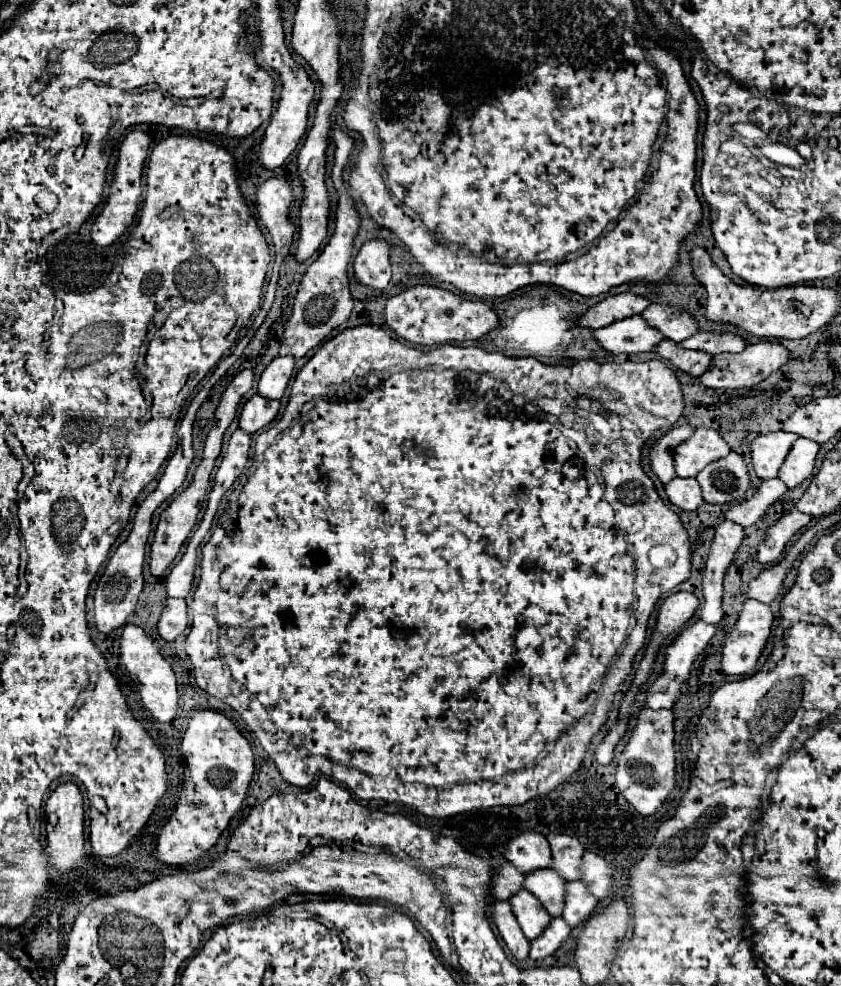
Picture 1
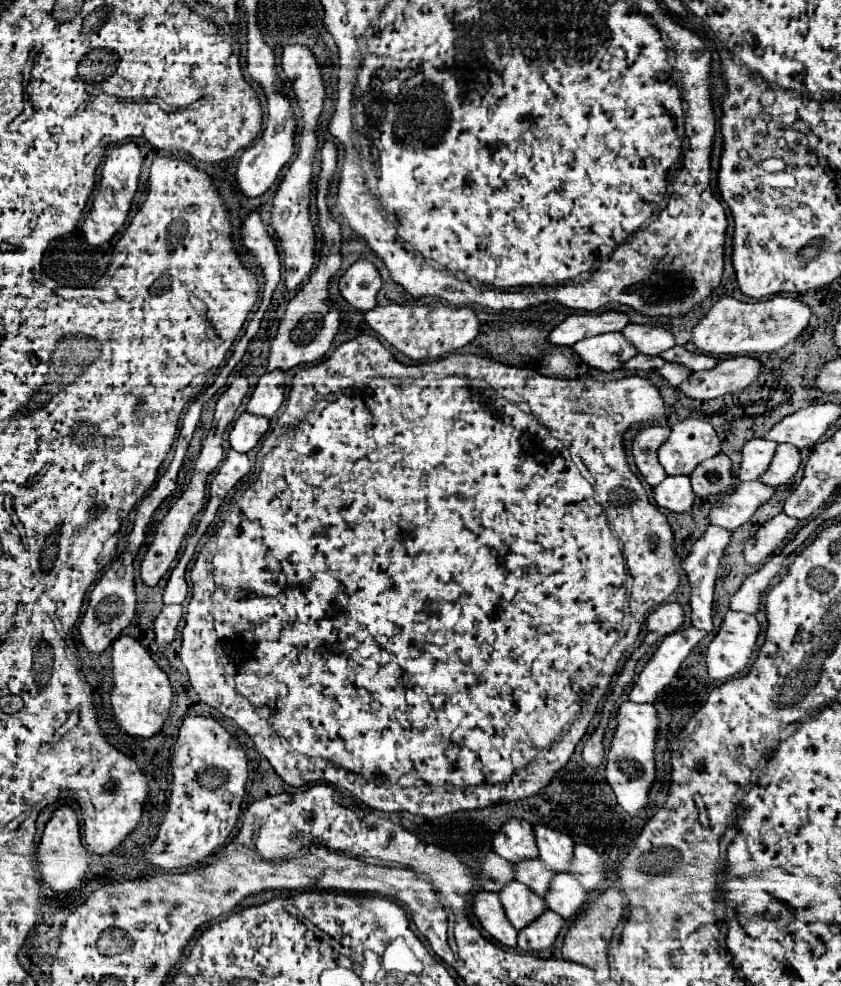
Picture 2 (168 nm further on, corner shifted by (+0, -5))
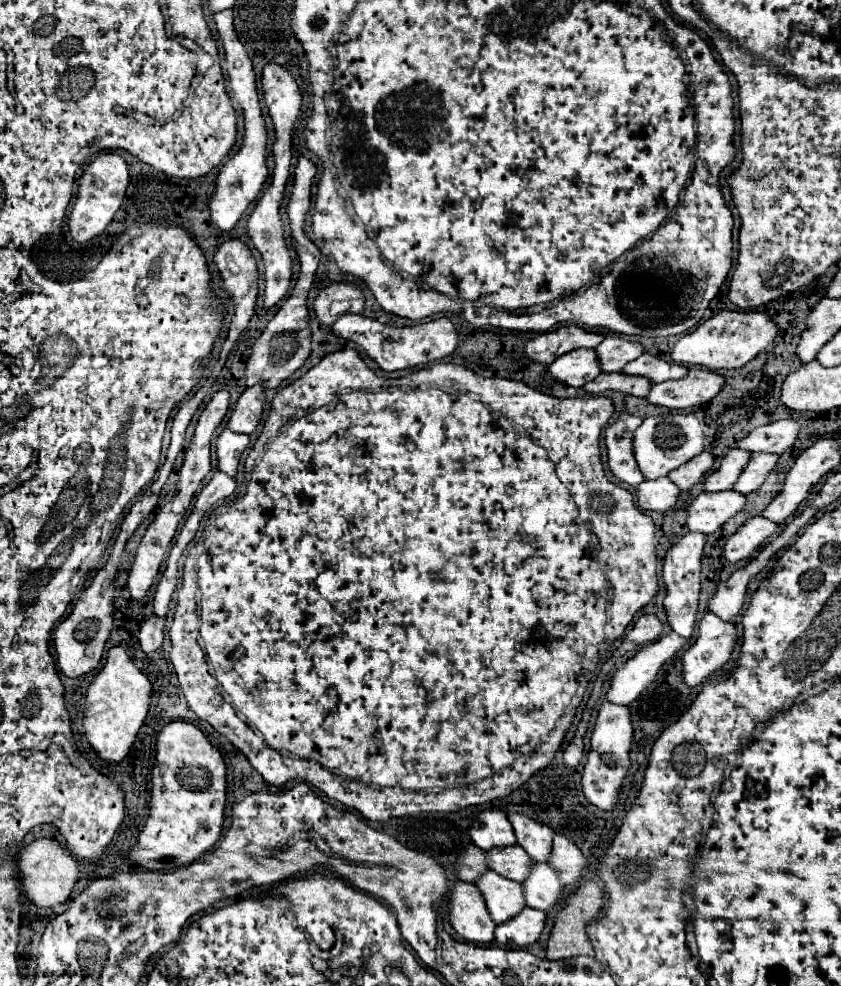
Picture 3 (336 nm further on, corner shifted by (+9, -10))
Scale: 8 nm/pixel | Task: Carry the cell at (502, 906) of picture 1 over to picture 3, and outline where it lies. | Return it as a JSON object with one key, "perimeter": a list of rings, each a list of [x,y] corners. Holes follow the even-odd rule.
{"perimeter":[[[457,882],[449,892],[449,922],[467,942],[493,942],[495,922],[491,920],[485,900],[475,884]]]}

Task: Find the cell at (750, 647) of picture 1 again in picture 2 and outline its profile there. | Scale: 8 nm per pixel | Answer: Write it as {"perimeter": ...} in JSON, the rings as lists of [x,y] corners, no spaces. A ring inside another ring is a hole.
{"perimeter":[[[728,611],[718,635],[706,649],[708,675],[716,681],[730,679],[748,667],[754,653],[760,623],[754,615]]]}

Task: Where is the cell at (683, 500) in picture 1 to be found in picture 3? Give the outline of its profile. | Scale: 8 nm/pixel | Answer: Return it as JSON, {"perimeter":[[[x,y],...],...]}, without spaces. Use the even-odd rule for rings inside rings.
{"perimeter":[[[669,478],[643,480],[637,486],[637,504],[641,510],[667,512],[675,506],[677,496],[679,496],[679,488]]]}

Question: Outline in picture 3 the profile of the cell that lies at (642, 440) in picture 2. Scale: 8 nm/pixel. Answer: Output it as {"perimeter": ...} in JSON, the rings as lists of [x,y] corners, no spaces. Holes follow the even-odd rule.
{"perimeter":[[[619,414],[613,424],[605,430],[605,446],[607,446],[607,464],[613,476],[619,482],[639,486],[645,478],[639,472],[633,452],[631,452],[631,436],[639,428],[643,418],[633,414]]]}

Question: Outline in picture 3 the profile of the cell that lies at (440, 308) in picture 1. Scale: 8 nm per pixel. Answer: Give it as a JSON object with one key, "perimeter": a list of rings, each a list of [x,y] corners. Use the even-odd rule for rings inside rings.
{"perimeter":[[[343,314],[335,324],[329,328],[335,336],[355,342],[363,348],[363,352],[377,362],[383,372],[397,372],[407,368],[417,368],[423,364],[433,364],[445,356],[449,356],[457,348],[457,332],[449,318],[435,318],[423,324],[395,328],[389,324],[381,324],[373,318],[361,314]]]}

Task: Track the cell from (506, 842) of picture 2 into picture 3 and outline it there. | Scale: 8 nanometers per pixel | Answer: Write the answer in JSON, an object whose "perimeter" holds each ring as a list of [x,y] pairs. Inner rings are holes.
{"perimeter":[[[483,810],[475,824],[471,824],[471,840],[483,850],[495,846],[511,846],[517,842],[503,810]]]}

